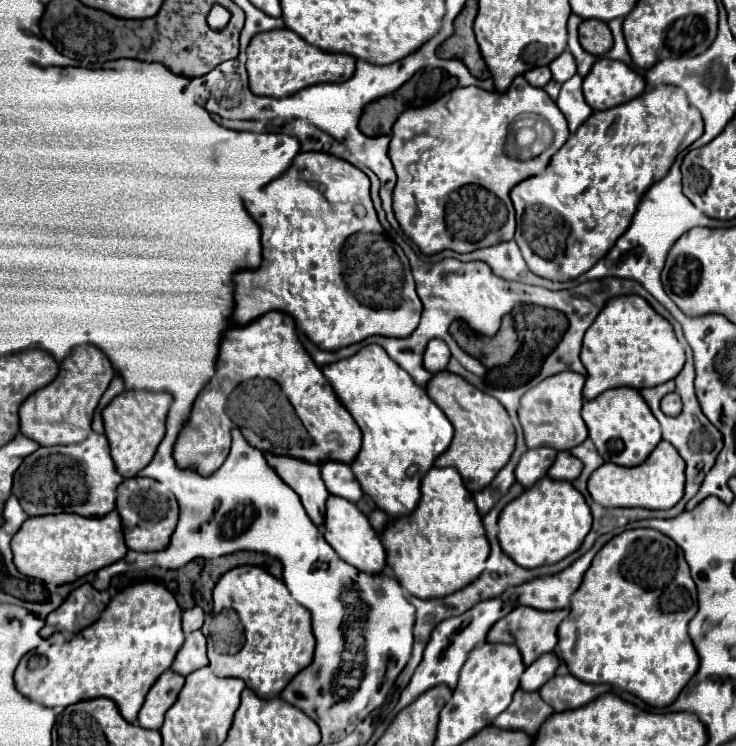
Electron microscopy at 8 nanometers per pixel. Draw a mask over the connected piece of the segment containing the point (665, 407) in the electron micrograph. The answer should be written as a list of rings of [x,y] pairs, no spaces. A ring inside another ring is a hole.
[[[671,392],[667,394],[663,400],[661,400],[661,410],[667,414],[667,416],[677,416],[681,412],[681,398],[677,392]]]

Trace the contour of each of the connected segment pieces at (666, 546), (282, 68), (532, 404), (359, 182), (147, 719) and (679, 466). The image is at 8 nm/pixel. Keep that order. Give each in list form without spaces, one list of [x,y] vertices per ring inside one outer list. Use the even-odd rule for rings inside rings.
[[[625,530],[623,534],[611,538],[599,552],[597,556],[593,558],[593,564],[591,568],[585,572],[585,578],[583,578],[583,584],[579,586],[579,590],[575,592],[575,596],[571,598],[571,612],[569,616],[561,622],[559,626],[559,654],[561,658],[565,660],[565,664],[569,666],[571,674],[575,678],[581,678],[583,682],[589,682],[589,684],[611,684],[611,686],[617,686],[619,690],[627,690],[635,696],[639,696],[641,700],[645,700],[647,704],[651,706],[669,706],[677,700],[679,692],[687,686],[687,682],[695,676],[697,668],[699,668],[699,656],[697,656],[697,650],[687,634],[687,624],[689,620],[693,618],[693,614],[697,612],[697,588],[695,588],[695,582],[689,574],[689,566],[683,558],[683,550],[665,534],[657,532],[657,530]]]
[[[271,30],[259,32],[251,38],[247,48],[247,74],[249,74],[249,88],[257,96],[291,96],[307,86],[321,84],[321,82],[345,82],[355,72],[355,58],[345,54],[323,52],[317,46],[307,44],[295,32]]]
[[[559,372],[549,376],[535,388],[531,388],[519,406],[519,422],[525,432],[525,442],[529,448],[549,446],[555,450],[571,450],[587,438],[587,426],[581,418],[583,406],[583,384],[585,378],[577,372]]]
[[[299,152],[295,156],[295,162],[289,166],[289,170],[283,176],[279,176],[275,182],[269,182],[265,188],[261,188],[251,198],[247,198],[247,212],[261,228],[263,264],[259,270],[245,270],[245,272],[235,274],[235,278],[233,278],[233,282],[235,282],[235,308],[233,308],[231,320],[235,320],[237,326],[247,326],[271,310],[285,312],[285,314],[291,314],[295,318],[297,328],[303,330],[309,336],[309,340],[313,340],[321,350],[339,350],[339,348],[351,346],[355,342],[361,342],[369,336],[407,338],[417,328],[419,316],[421,316],[421,300],[415,292],[415,282],[411,276],[409,262],[407,262],[405,254],[401,252],[401,248],[397,244],[393,244],[393,240],[385,234],[385,230],[377,218],[377,212],[373,208],[373,202],[369,196],[369,186],[371,186],[371,182],[369,182],[365,172],[361,172],[359,168],[355,168],[353,164],[349,164],[337,156],[331,156],[325,152]],[[359,234],[363,234],[363,238],[367,238],[367,246],[363,246],[363,250],[359,250],[359,254],[355,254],[355,266],[351,266],[351,270],[347,270],[347,262],[343,262],[343,246],[347,246],[347,238],[359,238]]]
[[[173,670],[163,672],[147,694],[147,700],[139,712],[139,724],[147,730],[159,730],[163,726],[165,712],[175,704],[183,684],[183,676],[175,674]]]
[[[659,442],[649,458],[633,468],[603,464],[589,478],[589,492],[601,506],[621,508],[647,508],[647,510],[669,510],[685,494],[685,462],[669,442]]]

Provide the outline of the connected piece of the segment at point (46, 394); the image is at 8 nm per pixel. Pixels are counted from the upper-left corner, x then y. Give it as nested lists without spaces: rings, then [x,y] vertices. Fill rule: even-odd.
[[[85,344],[75,348],[63,362],[59,376],[47,384],[45,388],[31,394],[21,410],[21,432],[35,440],[39,446],[55,446],[55,444],[77,444],[83,442],[91,434],[91,420],[93,412],[107,390],[109,382],[113,380],[115,370],[109,358],[95,346]]]

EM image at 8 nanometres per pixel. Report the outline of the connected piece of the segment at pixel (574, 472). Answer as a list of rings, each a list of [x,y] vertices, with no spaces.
[[[559,452],[555,464],[549,470],[549,476],[555,480],[569,480],[573,482],[583,470],[583,462],[577,460],[575,456],[571,456],[569,452]]]

